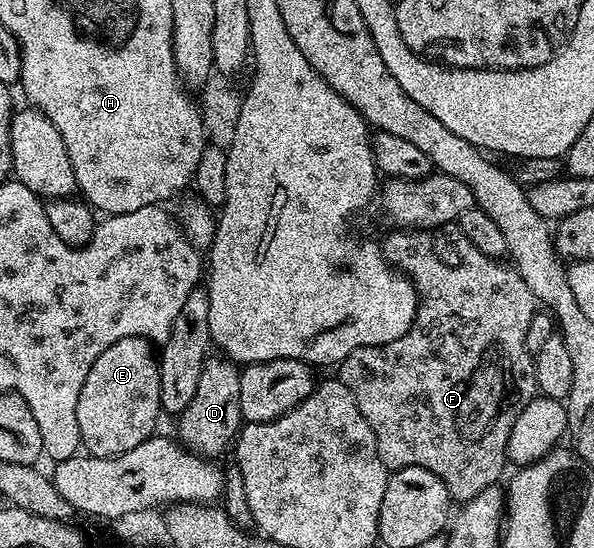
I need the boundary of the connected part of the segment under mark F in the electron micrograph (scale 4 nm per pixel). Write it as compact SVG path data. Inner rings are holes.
M455 225L430 227L428 229L393 229L386 239L380 240L381 252L385 255L385 260L390 267L397 268L401 274L407 276L413 282L413 288L417 291L417 316L411 325L411 329L407 333L403 333L403 337L399 337L399 341L391 341L387 345L379 345L378 347L360 347L355 349L355 353L348 355L339 365L339 378L343 385L347 385L347 389L351 389L351 397L355 397L355 405L359 405L359 413L363 413L363 417L367 417L367 425L371 425L371 433L375 433L375 445L379 449L379 457L384 461L385 466L390 469L398 467L422 467L431 473L435 473L435 477L439 477L439 481L443 481L443 485L447 485L447 493L450 500L456 501L458 504L465 504L468 499L475 497L488 487L494 486L498 482L497 478L505 471L507 466L506 451L508 449L508 438L511 434L512 425L515 424L516 418L519 417L520 411L524 409L534 396L538 394L537 378L535 377L535 369L533 368L534 352L527 349L527 325L531 325L531 317L535 313L535 300L531 289L527 289L527 281L523 281L523 277L519 277L519 273L508 262L501 259L493 259L487 253L483 253L479 249L475 249L475 245L471 245L471 241L467 241L467 237L463 237L463 233Z

